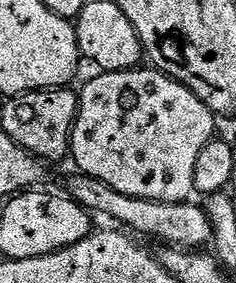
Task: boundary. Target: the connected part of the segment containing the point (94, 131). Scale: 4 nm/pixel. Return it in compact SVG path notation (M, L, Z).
M156 68L145 69L107 70L98 73L96 75L98 78L91 79L85 87L80 87L77 104L77 123L73 125L71 158L72 161L77 161L76 169L80 173L91 176L95 180L103 180L103 184L115 188L115 192L123 192L123 196L135 196L139 200L155 200L156 202L187 202L195 194L193 185L195 184L195 164L199 161L199 152L203 152L203 148L207 148L207 144L214 141L216 134L213 133L217 130L219 118L218 115L211 112L211 108L207 108L207 104L203 104L203 100L199 100L199 96L195 96L195 92L191 92L191 88L179 84L162 70Z

